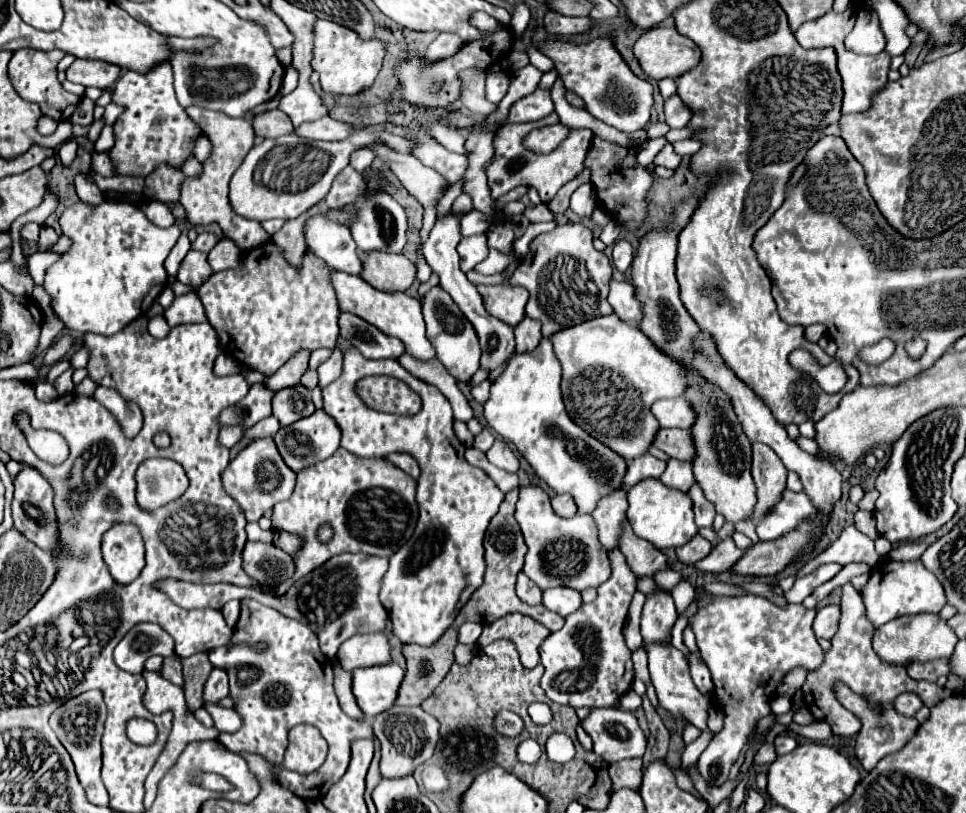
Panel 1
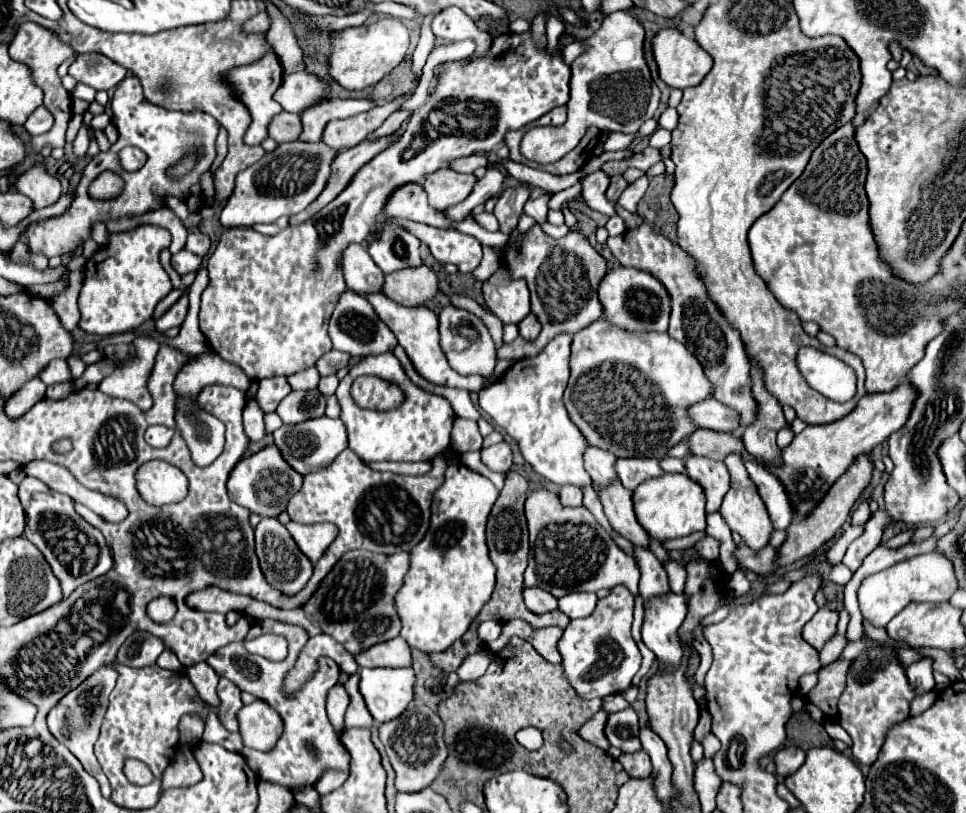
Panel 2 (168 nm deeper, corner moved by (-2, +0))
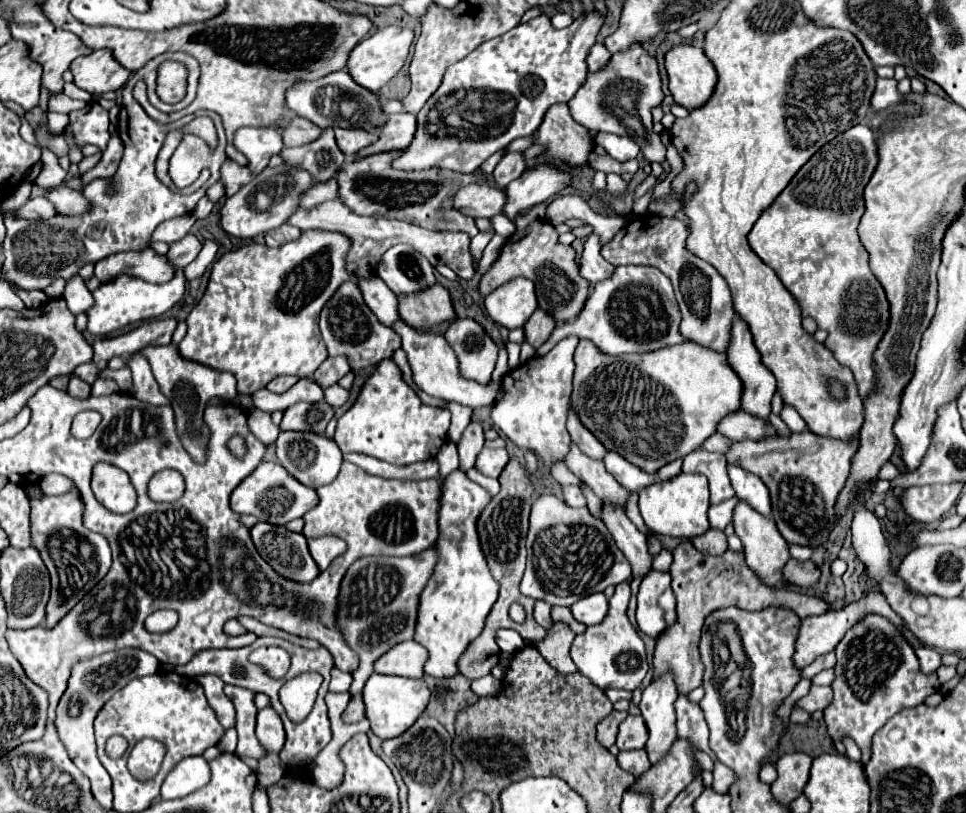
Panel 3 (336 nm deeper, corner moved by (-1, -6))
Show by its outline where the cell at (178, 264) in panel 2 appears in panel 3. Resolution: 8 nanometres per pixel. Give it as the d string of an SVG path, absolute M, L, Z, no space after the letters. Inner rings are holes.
M151 247L143 251L125 251L109 255L95 263L95 277L103 283L119 273L131 273L149 283L165 283L175 277L175 265L167 255L157 255Z

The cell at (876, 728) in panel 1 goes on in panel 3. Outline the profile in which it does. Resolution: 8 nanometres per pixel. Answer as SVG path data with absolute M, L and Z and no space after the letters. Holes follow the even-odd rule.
M865 615L857 625L853 625L845 639L839 641L837 665L833 691L835 697L825 713L825 723L829 735L837 741L841 735L849 735L861 749L861 763L867 765L871 757L873 735L899 711L917 707L925 697L939 691L937 675L923 675L919 671L919 661L911 645L901 635L889 619L881 615Z

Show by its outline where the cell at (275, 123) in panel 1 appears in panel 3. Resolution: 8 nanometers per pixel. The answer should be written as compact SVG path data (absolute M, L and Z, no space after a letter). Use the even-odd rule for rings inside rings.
M293 117L285 123L285 127L281 129L281 139L285 147L297 147L297 145L307 145L311 141L317 139L317 135L321 135L321 129L317 125L313 125L311 121L303 119L303 117Z

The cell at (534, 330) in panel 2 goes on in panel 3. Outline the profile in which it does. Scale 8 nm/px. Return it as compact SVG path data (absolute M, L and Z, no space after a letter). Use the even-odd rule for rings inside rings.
M535 311L529 321L523 325L523 331L525 331L525 341L531 343L535 349L541 347L545 343L545 339L551 335L555 323L551 323L551 317L549 315L543 315L543 311Z

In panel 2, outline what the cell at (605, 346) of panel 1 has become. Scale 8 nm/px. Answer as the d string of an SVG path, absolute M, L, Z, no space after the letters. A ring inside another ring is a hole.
M604 319L594 321L574 335L570 369L572 375L564 391L568 417L590 445L608 449L616 457L666 457L674 445L698 429L688 417L688 407L712 397L712 383L686 345L680 345L668 333L626 333Z

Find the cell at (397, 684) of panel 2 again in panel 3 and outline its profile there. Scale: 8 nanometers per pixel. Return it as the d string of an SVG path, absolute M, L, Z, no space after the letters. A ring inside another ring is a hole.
M373 673L367 679L365 689L363 689L367 719L371 721L371 731L381 739L391 739L395 735L401 735L423 713L423 709L429 703L429 695L431 695L431 691L427 689L423 679L407 679L407 677Z

